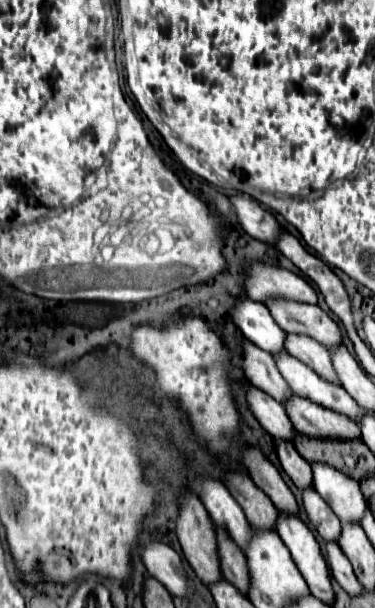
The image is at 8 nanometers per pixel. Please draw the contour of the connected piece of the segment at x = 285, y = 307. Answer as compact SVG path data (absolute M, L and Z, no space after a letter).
M269 300L267 308L275 322L287 334L313 336L313 340L321 342L327 350L333 350L337 348L337 344L343 344L339 324L331 320L329 314L323 312L319 306L297 304L287 300Z

